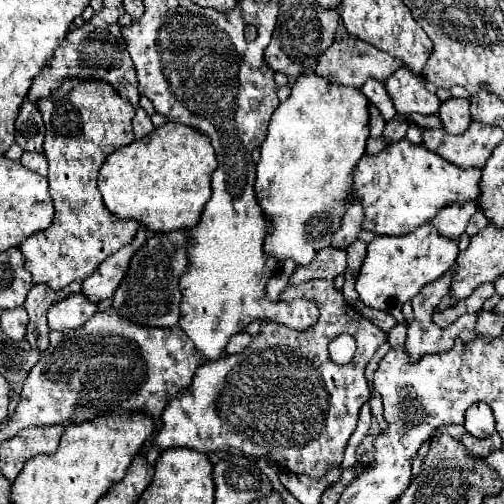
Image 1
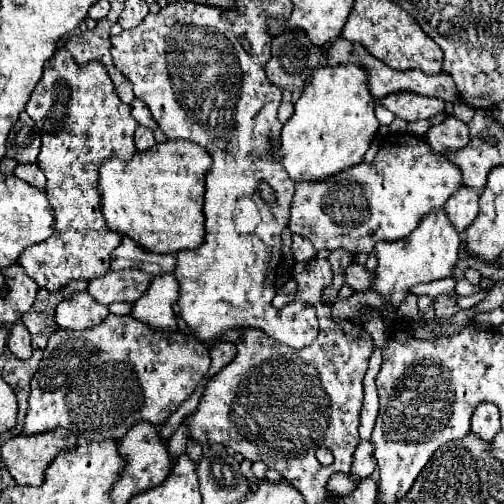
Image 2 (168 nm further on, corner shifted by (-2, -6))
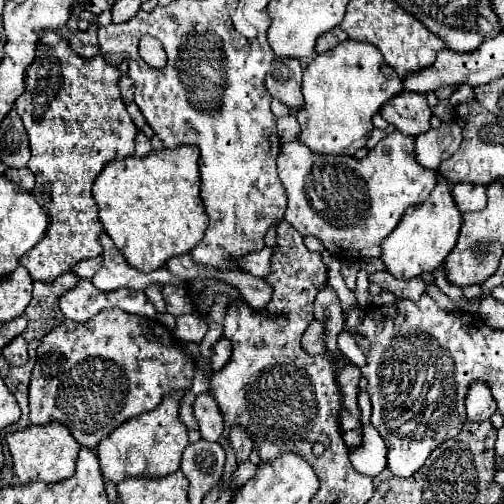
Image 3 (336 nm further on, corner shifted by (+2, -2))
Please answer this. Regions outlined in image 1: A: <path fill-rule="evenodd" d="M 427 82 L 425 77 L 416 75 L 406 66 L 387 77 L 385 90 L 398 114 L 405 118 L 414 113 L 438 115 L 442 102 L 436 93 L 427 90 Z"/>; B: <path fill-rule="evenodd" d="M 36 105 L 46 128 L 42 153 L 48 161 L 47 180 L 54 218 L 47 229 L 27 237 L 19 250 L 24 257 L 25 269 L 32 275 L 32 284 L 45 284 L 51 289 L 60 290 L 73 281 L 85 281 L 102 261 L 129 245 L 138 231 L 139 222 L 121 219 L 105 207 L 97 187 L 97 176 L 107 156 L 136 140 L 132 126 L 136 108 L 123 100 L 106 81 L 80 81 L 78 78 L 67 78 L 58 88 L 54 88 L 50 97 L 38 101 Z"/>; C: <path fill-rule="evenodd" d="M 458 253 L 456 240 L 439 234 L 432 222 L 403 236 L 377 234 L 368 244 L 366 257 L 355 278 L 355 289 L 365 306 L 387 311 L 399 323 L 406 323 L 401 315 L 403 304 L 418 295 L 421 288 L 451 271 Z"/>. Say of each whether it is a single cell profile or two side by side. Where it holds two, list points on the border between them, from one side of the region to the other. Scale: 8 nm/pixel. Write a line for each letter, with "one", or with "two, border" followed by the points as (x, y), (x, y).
A: one
B: one
C: one

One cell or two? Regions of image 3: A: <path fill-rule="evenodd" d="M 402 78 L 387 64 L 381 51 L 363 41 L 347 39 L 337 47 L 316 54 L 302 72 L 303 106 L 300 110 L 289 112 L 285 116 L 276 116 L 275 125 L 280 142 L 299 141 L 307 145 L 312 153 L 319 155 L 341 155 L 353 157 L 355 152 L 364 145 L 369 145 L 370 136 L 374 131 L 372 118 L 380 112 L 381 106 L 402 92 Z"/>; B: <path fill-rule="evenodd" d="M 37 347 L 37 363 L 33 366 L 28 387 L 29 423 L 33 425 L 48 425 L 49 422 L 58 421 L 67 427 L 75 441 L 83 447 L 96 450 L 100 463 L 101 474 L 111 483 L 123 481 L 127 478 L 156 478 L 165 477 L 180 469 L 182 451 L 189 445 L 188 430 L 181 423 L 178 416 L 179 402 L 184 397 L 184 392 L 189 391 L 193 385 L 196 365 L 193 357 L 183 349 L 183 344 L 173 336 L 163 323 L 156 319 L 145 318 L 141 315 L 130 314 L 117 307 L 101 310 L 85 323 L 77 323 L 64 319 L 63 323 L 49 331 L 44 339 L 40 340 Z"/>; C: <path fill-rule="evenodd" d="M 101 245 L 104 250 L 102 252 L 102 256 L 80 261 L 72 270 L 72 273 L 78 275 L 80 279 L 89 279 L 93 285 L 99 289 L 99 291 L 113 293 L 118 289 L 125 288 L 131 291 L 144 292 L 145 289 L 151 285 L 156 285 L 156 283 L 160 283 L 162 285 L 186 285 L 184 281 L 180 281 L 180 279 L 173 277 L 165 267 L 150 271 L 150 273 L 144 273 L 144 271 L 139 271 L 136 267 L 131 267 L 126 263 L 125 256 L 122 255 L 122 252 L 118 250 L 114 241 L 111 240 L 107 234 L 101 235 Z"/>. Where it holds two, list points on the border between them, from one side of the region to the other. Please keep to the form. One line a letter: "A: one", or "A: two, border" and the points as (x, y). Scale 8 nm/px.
A: two, border (293, 111), (299, 125), (296, 139)
B: two, border (183, 392), (179, 390), (167, 394), (150, 410), (121, 423), (98, 443), (96, 450)
C: two, border (102, 256), (101, 265), (92, 275), (91, 279)

